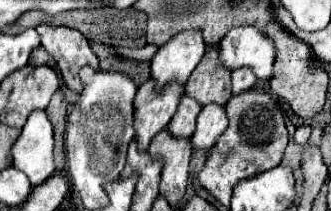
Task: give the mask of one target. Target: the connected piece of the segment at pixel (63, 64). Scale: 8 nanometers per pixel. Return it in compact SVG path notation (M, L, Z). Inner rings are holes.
M39 25L37 33L41 37L41 45L55 59L65 85L71 91L81 93L83 85L81 85L81 79L79 79L79 69L85 67L85 65L99 69L99 59L91 51L89 41L79 31L69 29L69 27Z

